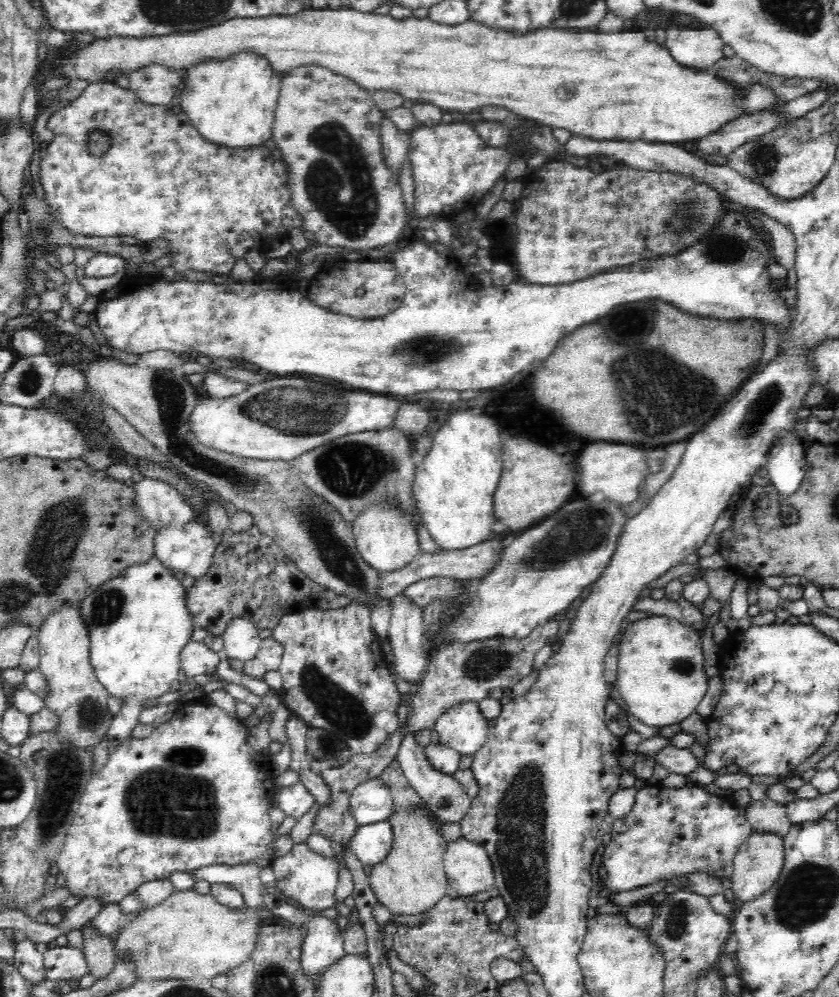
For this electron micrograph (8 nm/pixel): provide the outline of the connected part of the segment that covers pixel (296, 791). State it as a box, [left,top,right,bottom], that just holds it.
[273,781,315,820]

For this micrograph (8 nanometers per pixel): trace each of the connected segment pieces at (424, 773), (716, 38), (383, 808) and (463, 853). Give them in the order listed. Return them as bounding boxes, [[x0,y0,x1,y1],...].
[[396,732,472,823],[665,24,724,72],[349,777,394,826],[443,839,495,897]]

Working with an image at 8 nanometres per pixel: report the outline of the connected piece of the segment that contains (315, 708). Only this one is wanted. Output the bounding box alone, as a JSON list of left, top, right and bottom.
[271,602,403,754]

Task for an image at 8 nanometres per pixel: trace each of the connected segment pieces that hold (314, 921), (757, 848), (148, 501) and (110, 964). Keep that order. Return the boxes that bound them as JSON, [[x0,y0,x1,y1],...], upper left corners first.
[[300,915,345,981],[732,833,785,903],[133,477,194,531],[80,920,118,980]]

